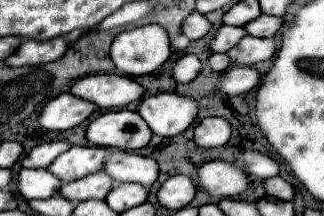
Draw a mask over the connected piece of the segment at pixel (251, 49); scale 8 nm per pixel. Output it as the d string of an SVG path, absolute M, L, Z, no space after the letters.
M248 35L244 37L244 41L240 41L240 45L230 49L228 55L232 57L234 65L254 65L258 61L266 61L274 57L276 49L278 49L276 39L260 39Z

